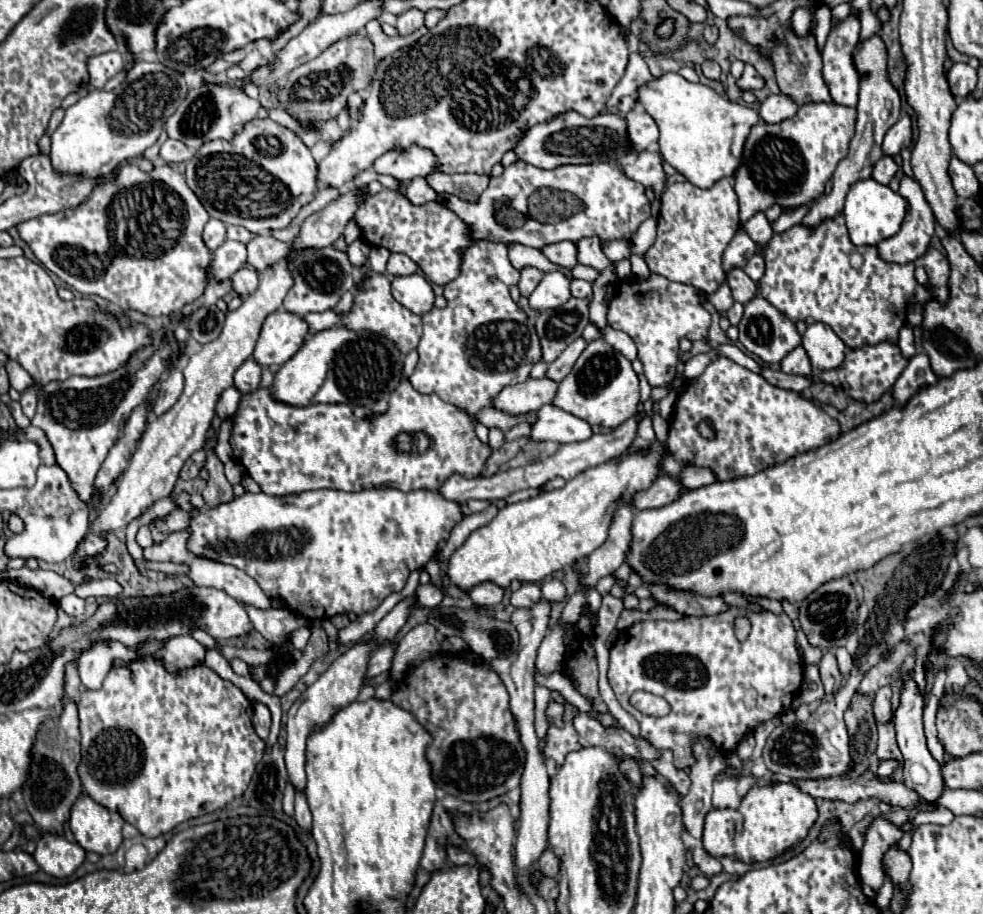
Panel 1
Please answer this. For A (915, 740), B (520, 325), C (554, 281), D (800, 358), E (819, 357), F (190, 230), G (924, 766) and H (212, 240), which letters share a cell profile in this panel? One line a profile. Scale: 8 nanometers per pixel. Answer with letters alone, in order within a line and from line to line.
A G
B
C
D
E
F
H

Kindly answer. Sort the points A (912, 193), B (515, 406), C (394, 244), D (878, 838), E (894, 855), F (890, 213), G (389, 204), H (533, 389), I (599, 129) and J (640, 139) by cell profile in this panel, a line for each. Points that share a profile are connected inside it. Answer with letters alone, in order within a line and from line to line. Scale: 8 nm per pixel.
A
B H
C G
D
E
F
I
J

